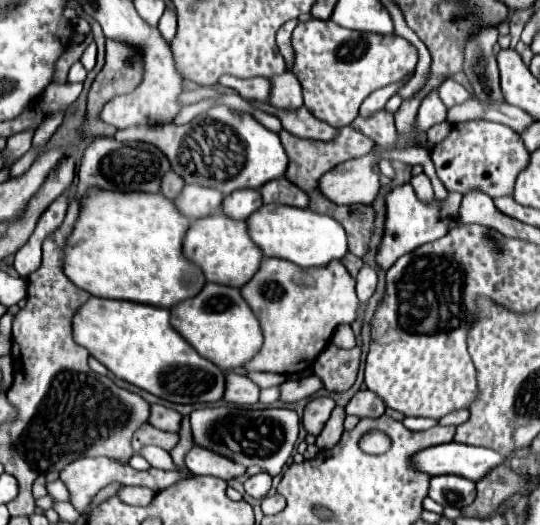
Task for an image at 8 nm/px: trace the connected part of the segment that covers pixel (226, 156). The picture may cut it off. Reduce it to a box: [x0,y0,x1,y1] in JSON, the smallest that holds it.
[119,105,287,195]

